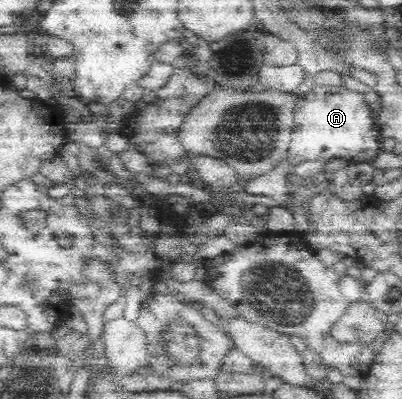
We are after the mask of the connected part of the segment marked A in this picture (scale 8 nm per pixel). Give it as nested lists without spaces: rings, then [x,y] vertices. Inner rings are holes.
[[[314,85],[311,91],[296,99],[287,158],[290,162],[298,162],[344,156],[367,163],[380,151],[381,138],[376,117],[360,94],[346,87],[336,90]]]

